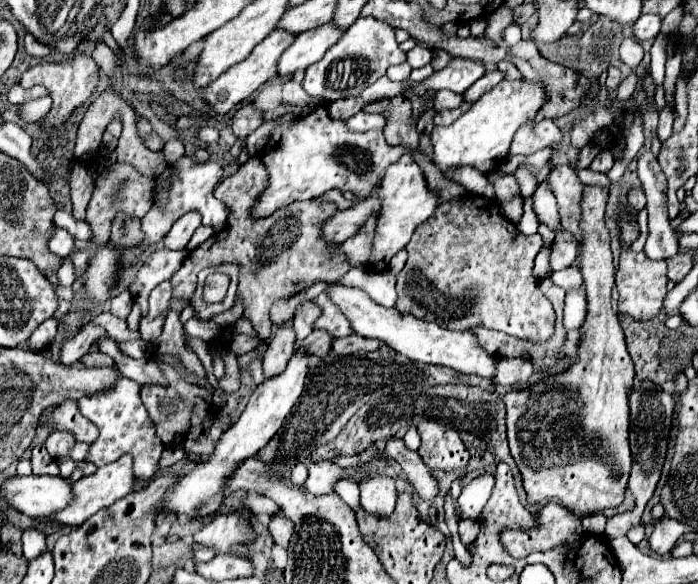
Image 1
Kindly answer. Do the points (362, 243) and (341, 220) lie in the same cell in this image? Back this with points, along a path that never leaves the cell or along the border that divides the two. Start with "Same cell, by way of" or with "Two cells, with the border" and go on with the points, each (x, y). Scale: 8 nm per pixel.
Two cells, with the border (336, 245), (343, 243), (346, 239), (354, 238), (354, 235), (361, 230), (362, 225), (366, 222), (366, 219), (369, 219), (371, 214), (377, 216)

